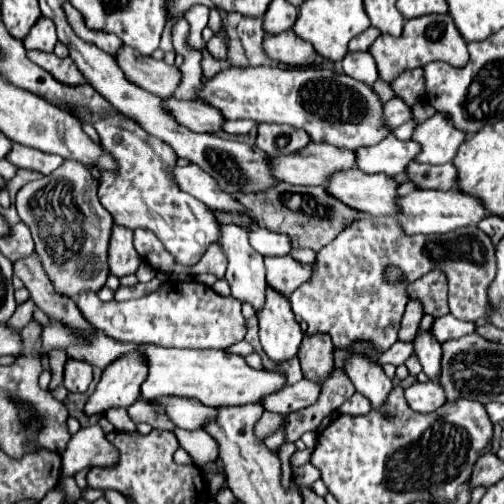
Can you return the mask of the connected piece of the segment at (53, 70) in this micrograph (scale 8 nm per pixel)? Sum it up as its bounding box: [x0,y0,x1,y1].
[27,52,87,86]

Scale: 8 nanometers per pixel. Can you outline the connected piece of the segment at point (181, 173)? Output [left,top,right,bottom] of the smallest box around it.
[173,164,247,212]

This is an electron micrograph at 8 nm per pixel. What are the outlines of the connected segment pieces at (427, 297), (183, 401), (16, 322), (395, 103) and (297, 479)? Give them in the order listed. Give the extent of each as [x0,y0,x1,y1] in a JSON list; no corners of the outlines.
[[405,270,449,318],[153,396,217,430],[7,298,36,332],[385,98,411,128],[291,464,319,486]]

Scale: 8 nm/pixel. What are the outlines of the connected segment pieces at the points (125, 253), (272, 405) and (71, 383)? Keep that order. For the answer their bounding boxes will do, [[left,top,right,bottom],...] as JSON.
[[109,228,141,278],[259,382,319,414],[65,360,91,392]]

